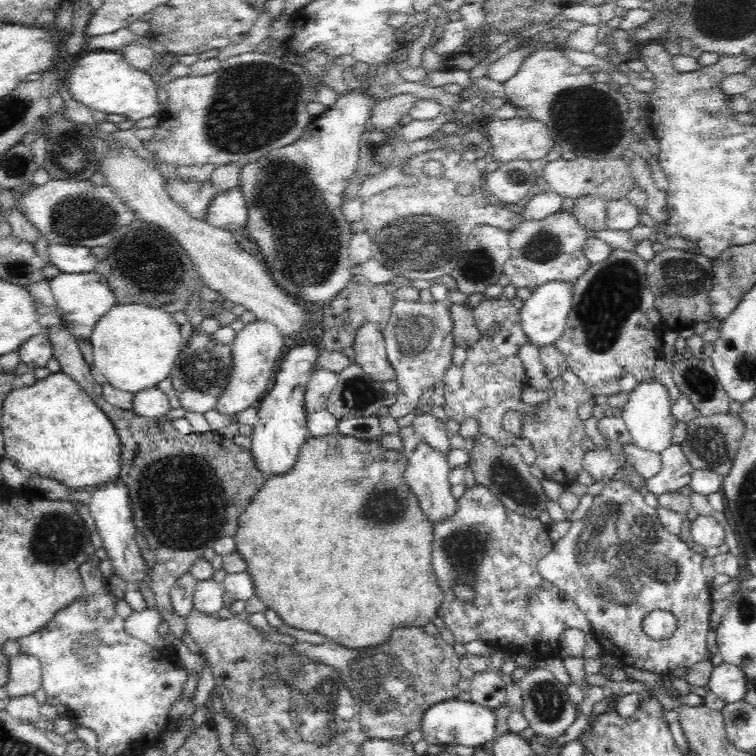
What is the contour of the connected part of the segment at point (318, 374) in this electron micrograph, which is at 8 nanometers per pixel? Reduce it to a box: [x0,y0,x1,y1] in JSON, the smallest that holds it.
[305,367,338,414]

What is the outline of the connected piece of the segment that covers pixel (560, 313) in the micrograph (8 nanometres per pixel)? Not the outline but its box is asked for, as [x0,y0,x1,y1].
[520,282,575,349]

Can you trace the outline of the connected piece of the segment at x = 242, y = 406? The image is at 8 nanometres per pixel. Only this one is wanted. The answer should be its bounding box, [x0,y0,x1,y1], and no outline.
[215,319,285,415]

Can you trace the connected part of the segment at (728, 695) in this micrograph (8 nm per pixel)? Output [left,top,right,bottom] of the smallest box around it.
[707,662,746,704]

